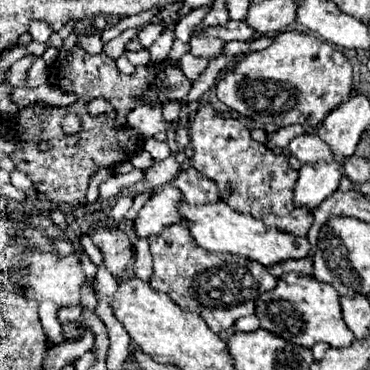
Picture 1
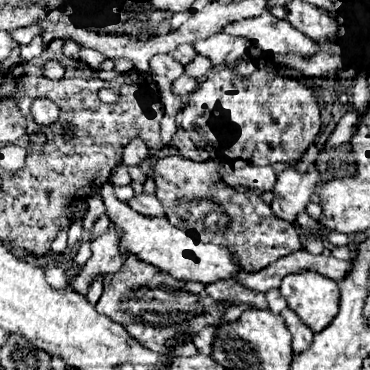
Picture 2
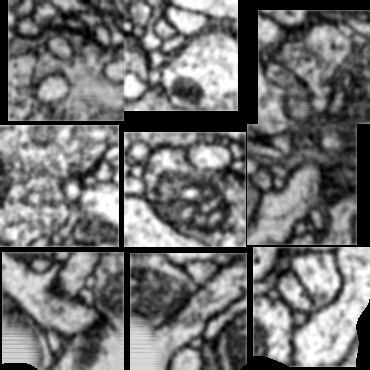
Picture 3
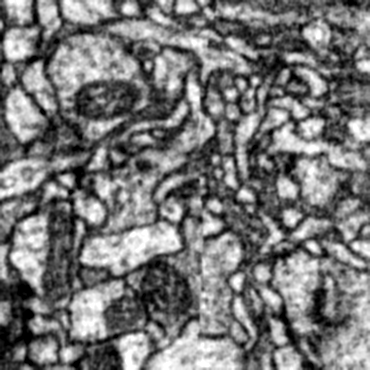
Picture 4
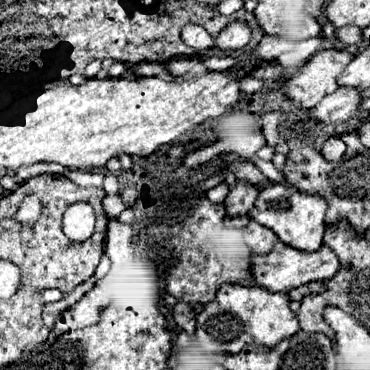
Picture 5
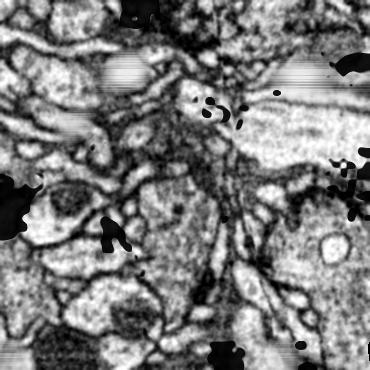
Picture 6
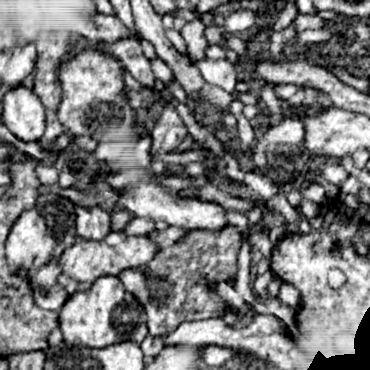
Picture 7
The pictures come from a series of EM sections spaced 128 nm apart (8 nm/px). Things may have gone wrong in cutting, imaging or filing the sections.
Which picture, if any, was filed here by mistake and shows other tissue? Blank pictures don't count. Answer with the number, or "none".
none

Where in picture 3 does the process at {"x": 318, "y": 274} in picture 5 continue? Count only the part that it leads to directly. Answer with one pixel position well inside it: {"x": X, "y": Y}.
{"x": 113, "y": 217}

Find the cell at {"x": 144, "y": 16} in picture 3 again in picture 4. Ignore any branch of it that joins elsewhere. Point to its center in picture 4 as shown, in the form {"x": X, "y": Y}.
{"x": 170, "y": 66}

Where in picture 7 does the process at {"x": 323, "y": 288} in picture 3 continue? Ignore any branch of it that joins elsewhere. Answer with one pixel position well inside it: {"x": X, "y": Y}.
{"x": 40, "y": 235}

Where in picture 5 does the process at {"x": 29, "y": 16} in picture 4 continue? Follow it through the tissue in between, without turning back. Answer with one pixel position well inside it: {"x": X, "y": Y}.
{"x": 361, "y": 2}

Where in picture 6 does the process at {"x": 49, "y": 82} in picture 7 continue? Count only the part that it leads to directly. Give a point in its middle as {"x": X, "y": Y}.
{"x": 21, "y": 19}

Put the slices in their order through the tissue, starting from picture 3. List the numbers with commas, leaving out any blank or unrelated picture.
3, 2, 1, 4, 7, 6, 5

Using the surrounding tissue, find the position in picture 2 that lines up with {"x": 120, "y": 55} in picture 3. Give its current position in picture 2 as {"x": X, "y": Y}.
{"x": 117, "y": 82}

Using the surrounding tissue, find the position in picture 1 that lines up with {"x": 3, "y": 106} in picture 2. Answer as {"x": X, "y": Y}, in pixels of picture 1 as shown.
{"x": 36, "y": 94}

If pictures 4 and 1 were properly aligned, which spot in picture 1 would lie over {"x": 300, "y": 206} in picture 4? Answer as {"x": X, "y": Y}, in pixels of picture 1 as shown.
{"x": 95, "y": 182}

